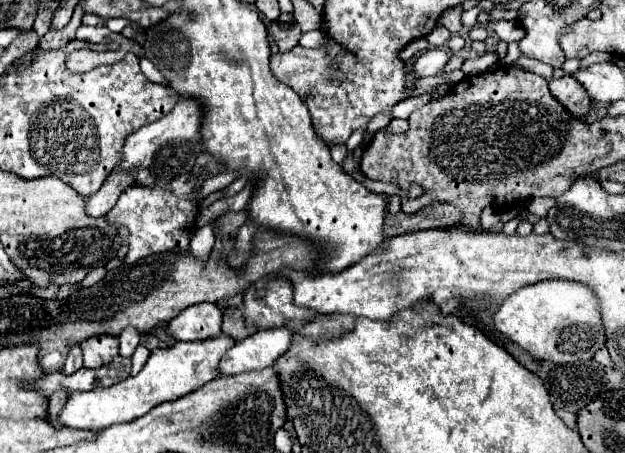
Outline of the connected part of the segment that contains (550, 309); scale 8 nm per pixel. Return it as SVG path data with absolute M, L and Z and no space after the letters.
M546 280L540 284L532 284L528 288L520 288L518 292L510 294L500 306L500 310L494 314L494 326L502 334L506 334L512 342L516 342L520 348L530 352L534 358L552 360L558 364L590 360L600 348L606 346L606 334L600 320L596 294L592 292L592 288L576 284L574 280Z

